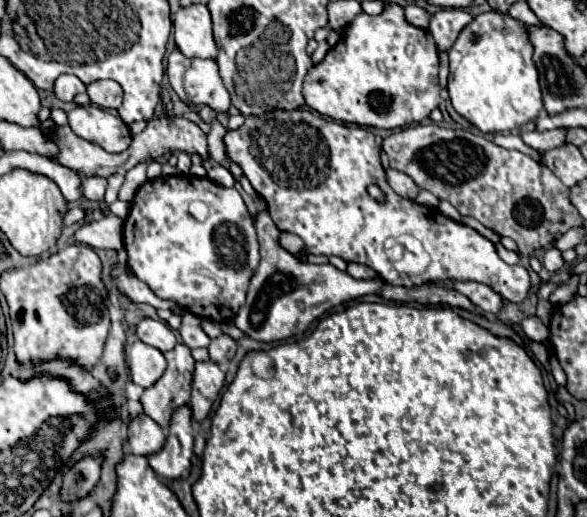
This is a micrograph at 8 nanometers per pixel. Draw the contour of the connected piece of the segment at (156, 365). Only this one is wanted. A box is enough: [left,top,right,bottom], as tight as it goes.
[127,341,167,387]

